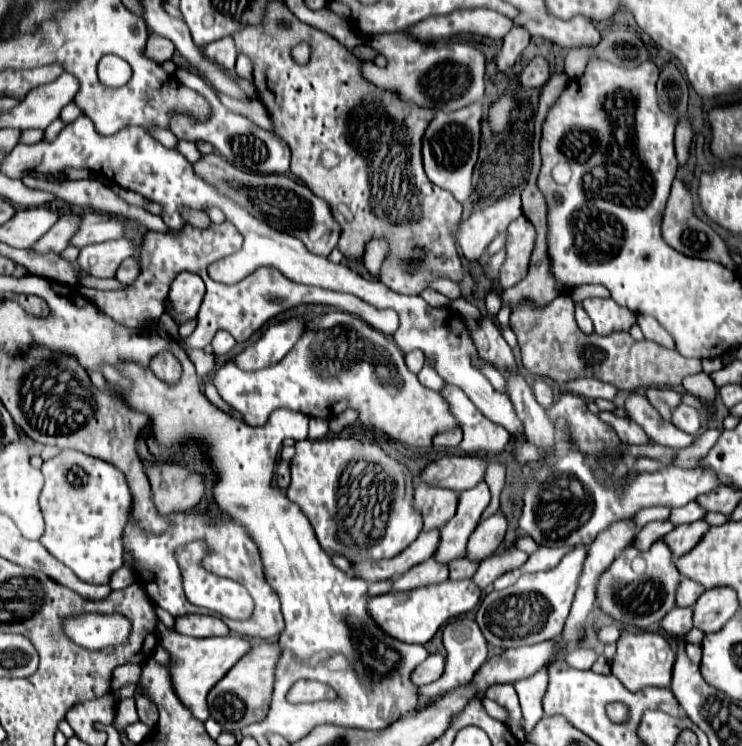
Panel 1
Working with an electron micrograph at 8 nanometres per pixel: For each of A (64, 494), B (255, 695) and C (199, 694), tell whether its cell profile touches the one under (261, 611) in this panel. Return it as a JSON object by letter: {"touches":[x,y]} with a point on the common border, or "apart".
{"A":{"touches":[122,532]},"B":{"touches":[267,639]},"C":{"touches":[240,634]}}

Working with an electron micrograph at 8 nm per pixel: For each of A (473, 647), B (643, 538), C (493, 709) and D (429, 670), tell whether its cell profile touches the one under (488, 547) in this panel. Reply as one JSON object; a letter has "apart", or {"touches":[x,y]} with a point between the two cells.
{"A":"apart","B":"apart","C":"apart","D":"apart"}

